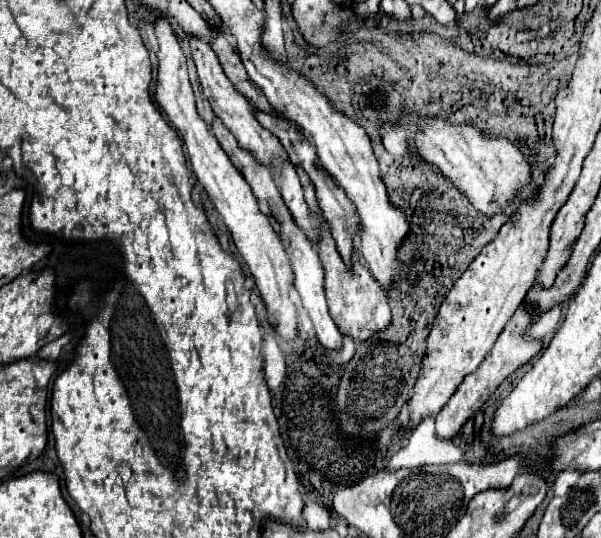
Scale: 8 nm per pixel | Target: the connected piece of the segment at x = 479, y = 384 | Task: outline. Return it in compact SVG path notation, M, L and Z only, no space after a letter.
M520 306L516 310L516 314L508 320L508 326L504 328L504 332L500 334L500 338L496 340L492 352L488 354L488 358L484 358L484 362L478 366L476 372L468 374L464 378L464 382L458 386L456 394L446 402L446 406L440 410L440 414L436 416L436 434L440 438L456 438L462 430L462 426L482 408L482 404L494 394L494 390L522 364L526 364L532 356L536 356L536 352L542 348L542 342L528 342L526 340L526 332L532 324L532 316L528 314L528 310L524 306Z

